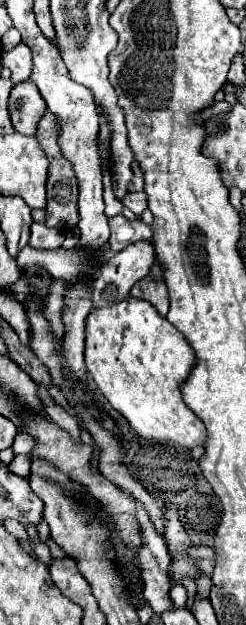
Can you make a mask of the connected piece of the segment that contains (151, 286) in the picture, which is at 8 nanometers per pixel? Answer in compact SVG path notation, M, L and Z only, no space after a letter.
M148 275L148 277L144 277L140 283L136 283L132 287L130 295L136 297L136 299L150 301L158 309L158 313L162 317L166 317L166 313L168 313L168 289L166 289L164 281L154 279L154 277Z

